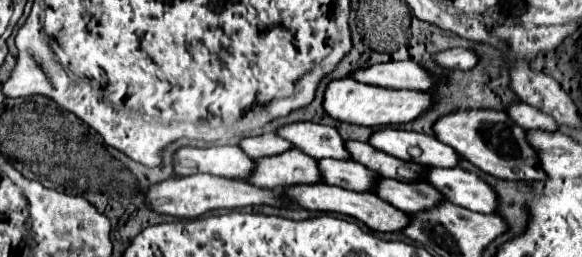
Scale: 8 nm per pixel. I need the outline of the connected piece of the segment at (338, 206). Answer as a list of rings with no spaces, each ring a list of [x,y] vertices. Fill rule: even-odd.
[[[324,182],[318,184],[318,186],[288,186],[286,188],[286,198],[290,198],[292,202],[296,202],[298,206],[302,206],[306,210],[336,212],[336,214],[352,216],[352,218],[364,222],[374,232],[400,232],[410,222],[410,214],[406,214],[406,212],[398,210],[396,206],[384,202],[376,194],[358,194],[358,192],[342,190],[338,186],[330,186],[330,184],[324,184]]]

